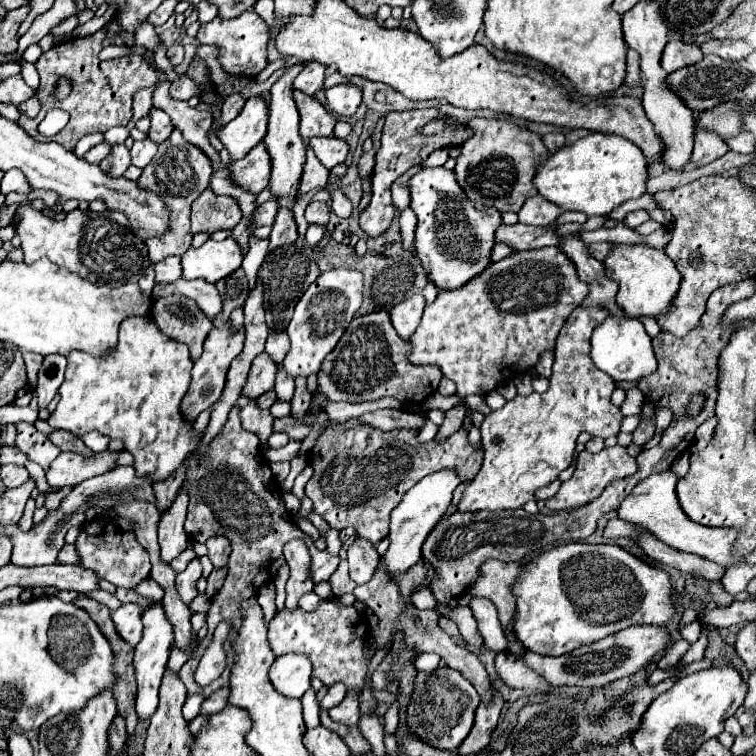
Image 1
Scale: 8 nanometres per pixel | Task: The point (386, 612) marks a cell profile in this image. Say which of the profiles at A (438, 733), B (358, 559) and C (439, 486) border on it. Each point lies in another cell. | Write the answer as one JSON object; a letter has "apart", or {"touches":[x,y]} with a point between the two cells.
{"A":{"touches":[465,677]},"B":{"touches":[372,575]},"C":{"touches":[386,569]}}

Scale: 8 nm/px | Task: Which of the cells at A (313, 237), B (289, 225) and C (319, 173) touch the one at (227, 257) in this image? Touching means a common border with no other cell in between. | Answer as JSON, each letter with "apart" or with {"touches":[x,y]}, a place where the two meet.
{"A":"apart","B":"apart","C":"apart"}

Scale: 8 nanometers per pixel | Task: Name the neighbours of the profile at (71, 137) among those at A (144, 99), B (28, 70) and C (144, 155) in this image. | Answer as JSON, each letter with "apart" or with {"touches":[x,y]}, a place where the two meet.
{"A":{"touches":[132,101]},"B":{"touches":[38,76]},"C":"apart"}

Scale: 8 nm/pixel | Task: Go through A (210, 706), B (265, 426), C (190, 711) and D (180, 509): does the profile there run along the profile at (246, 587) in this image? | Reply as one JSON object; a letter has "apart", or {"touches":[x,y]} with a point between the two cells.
{"A":{"touches":[217,690]},"B":{"touches":[248,430]},"C":{"touches":[197,694]},"D":{"touches":[186,512]}}

